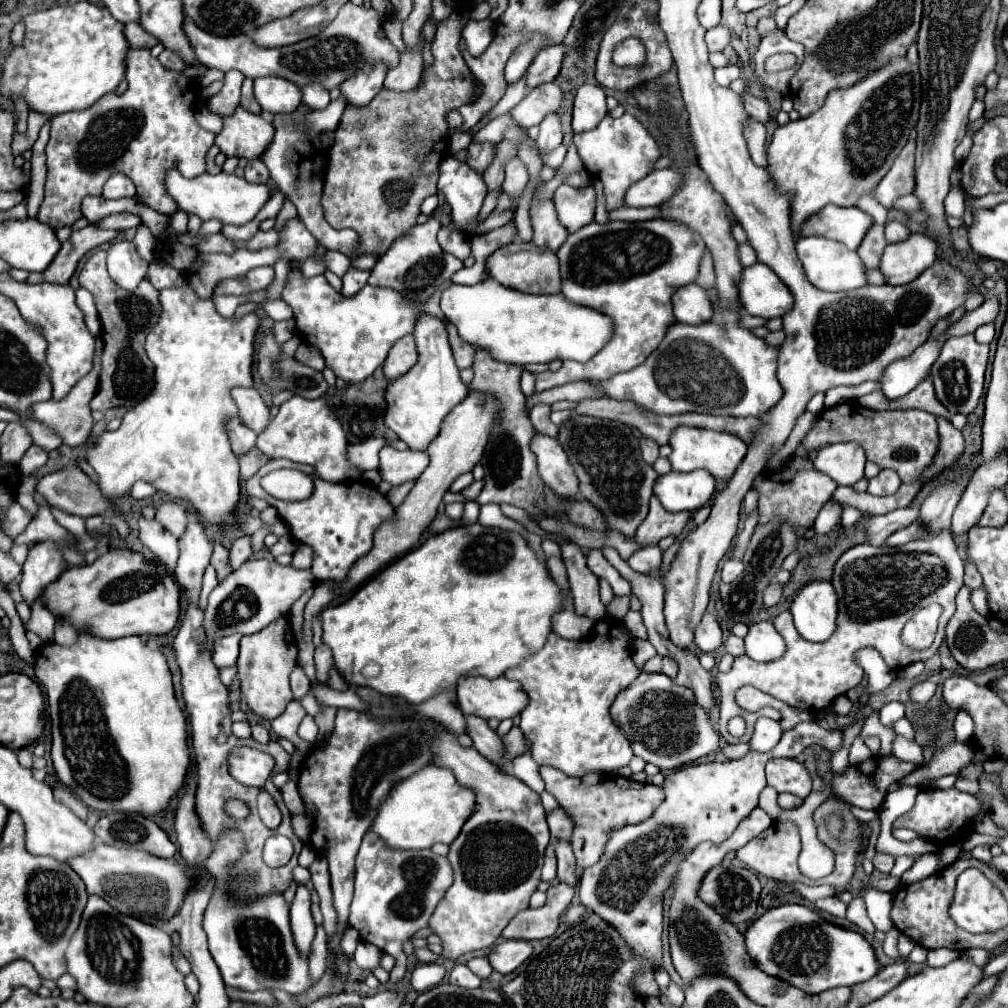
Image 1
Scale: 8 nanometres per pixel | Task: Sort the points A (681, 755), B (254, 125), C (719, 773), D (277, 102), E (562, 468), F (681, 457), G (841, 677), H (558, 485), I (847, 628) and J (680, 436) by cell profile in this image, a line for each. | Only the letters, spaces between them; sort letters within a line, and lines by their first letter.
A
B
C
D
E H
F J
G I

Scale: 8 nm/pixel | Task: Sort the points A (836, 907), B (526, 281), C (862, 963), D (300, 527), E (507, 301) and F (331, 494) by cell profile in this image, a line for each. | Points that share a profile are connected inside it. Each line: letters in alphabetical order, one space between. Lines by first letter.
A
B
C
D F
E

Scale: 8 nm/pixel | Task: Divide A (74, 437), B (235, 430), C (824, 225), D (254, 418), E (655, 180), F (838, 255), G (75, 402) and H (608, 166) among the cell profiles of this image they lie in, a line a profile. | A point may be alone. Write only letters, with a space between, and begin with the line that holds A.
A G
B
C
D
E
F
H

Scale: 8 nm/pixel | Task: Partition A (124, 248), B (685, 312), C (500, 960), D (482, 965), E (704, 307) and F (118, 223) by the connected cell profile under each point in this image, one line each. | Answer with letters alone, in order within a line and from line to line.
A
B E
C
D
F

